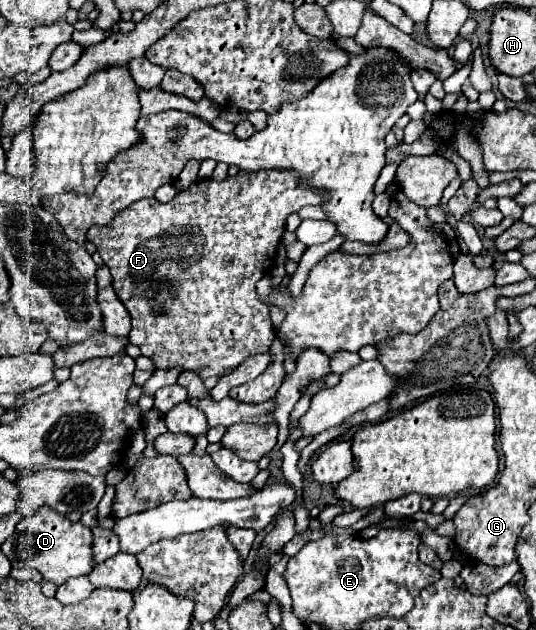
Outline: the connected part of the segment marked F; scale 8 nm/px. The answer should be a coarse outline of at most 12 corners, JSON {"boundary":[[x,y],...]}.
{"boundary":[[295,170],[93,226],[129,342],[203,380],[275,340],[255,292]]}

